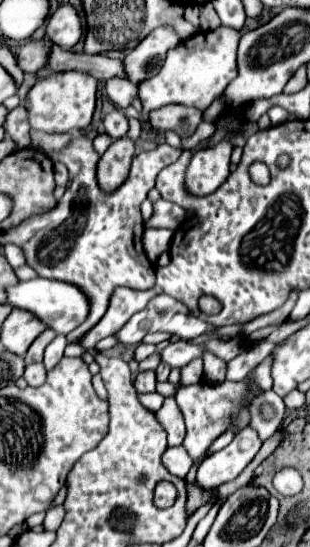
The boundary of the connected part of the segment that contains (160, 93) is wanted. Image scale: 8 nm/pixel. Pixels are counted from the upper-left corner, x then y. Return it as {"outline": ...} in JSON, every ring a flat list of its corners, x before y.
{"outline":[[218,27,216,31,196,33,180,41,176,47,172,47,166,55,162,69,154,77,138,85,138,97,144,105,142,119,148,119,148,113,152,109,158,109,170,103,190,105,204,111,214,99,222,95,226,85,236,77,238,41,240,41,240,31,232,27]]}

